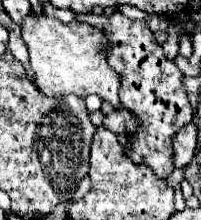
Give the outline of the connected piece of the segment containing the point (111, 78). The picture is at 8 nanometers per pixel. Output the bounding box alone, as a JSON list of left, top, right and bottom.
[21,16,121,110]

